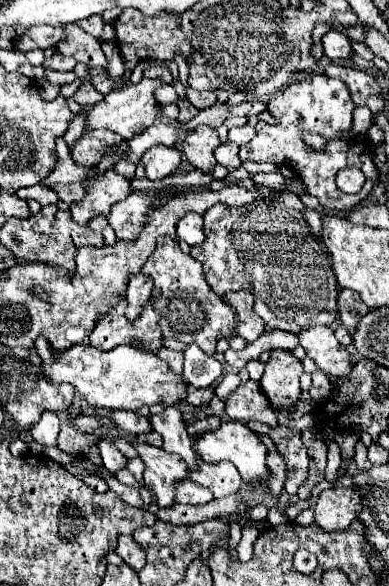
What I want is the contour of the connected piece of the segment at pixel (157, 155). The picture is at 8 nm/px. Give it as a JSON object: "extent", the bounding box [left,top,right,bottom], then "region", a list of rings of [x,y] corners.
{"extent":[141,145,181,181],"region":[[[157,145],[147,149],[147,153],[141,157],[141,163],[145,165],[147,179],[157,181],[171,175],[171,171],[177,169],[177,165],[181,163],[181,153],[175,147]]]}

